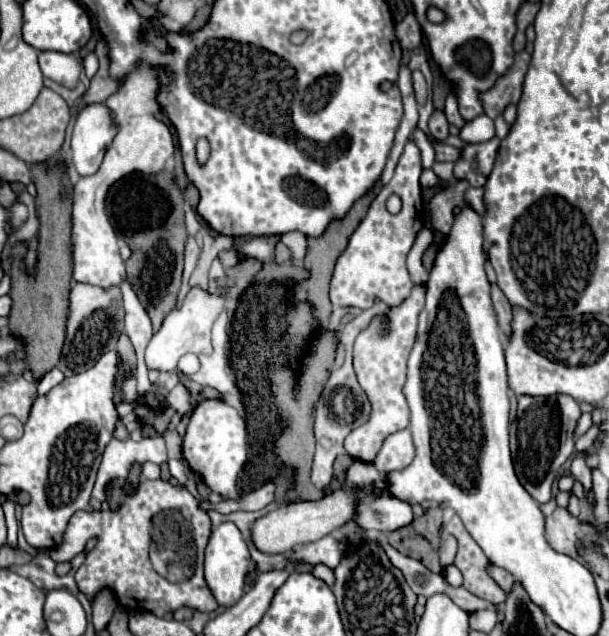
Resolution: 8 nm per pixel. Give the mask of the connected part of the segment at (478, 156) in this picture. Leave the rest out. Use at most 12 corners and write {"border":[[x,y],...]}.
{"border":[[500,139],[462,147],[454,175],[482,187]]}

